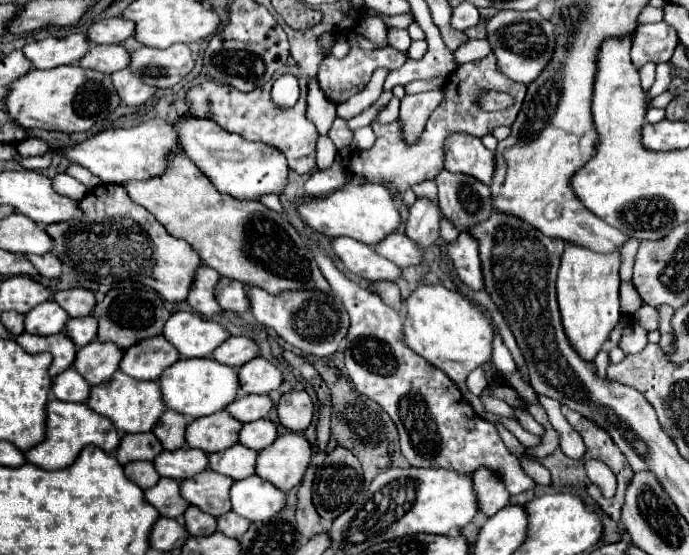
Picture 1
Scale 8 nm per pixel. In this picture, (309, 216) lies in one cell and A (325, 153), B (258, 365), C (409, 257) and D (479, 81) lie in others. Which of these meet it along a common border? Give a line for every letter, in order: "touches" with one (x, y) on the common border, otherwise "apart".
A: apart
B: apart
C: touches (386, 237)
D: touches (378, 182)

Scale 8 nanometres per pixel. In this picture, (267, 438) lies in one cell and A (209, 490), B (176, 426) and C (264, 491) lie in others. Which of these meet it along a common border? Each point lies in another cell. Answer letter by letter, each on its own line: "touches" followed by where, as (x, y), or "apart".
A: apart
B: apart
C: apart

